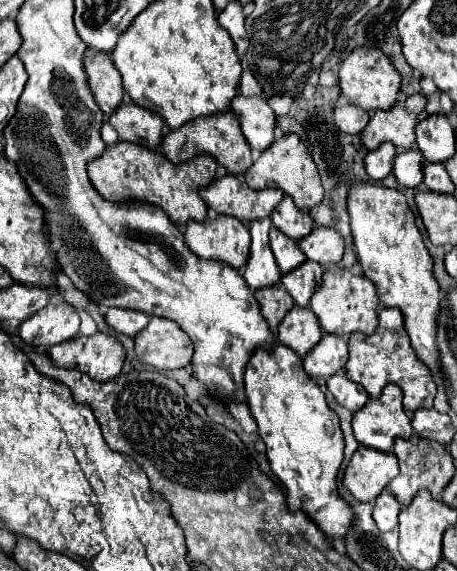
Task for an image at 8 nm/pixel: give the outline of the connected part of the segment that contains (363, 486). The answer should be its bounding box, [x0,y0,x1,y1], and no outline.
[343,445,399,503]

